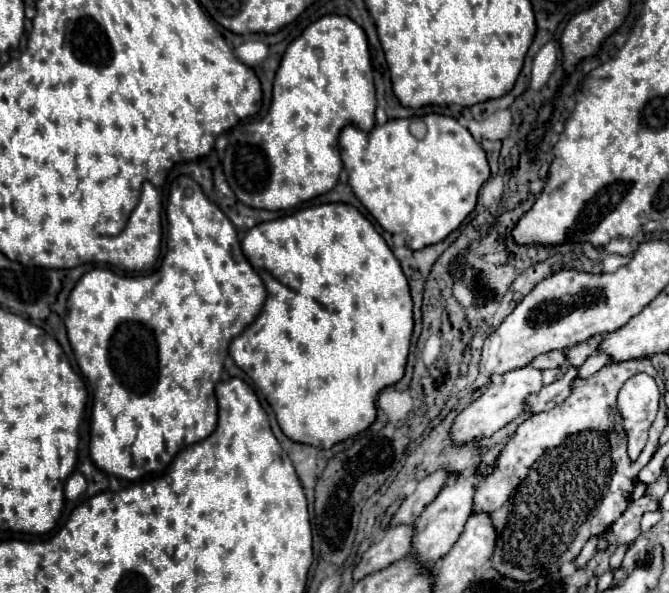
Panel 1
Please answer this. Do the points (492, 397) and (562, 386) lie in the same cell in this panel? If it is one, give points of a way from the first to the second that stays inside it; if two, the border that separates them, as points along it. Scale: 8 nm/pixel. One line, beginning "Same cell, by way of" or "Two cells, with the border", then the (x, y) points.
Two cells, with the border (526, 409), (527, 396), (531, 394), (536, 394), (543, 387), (543, 384)

